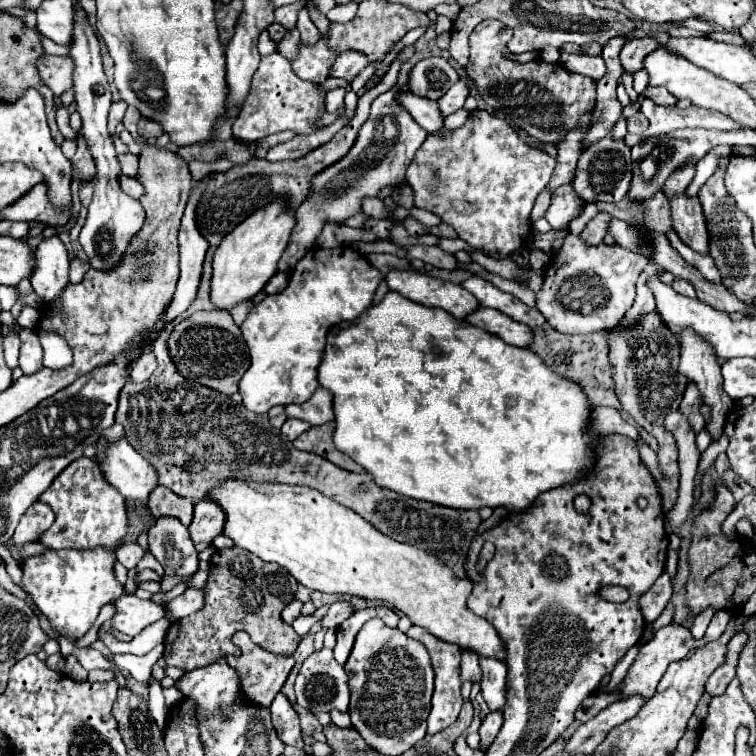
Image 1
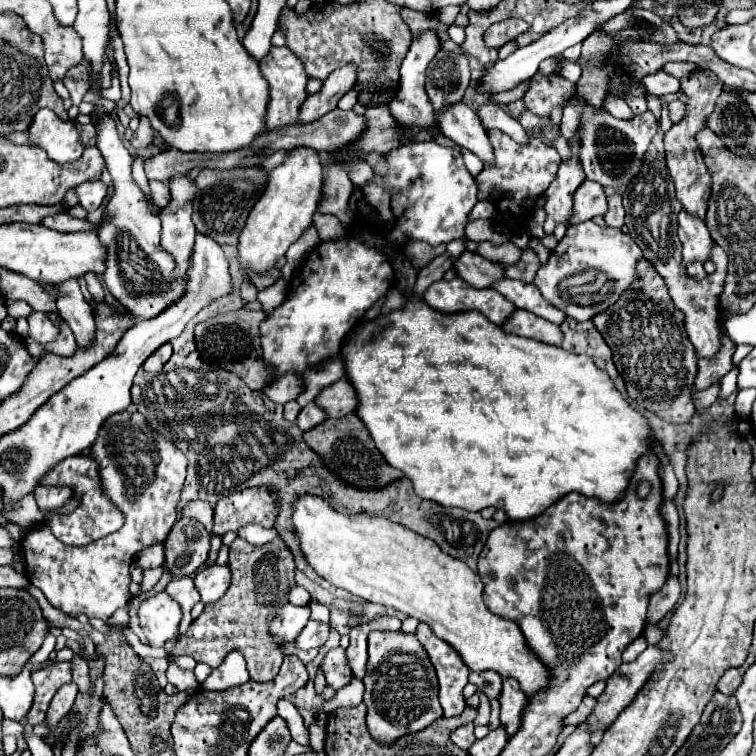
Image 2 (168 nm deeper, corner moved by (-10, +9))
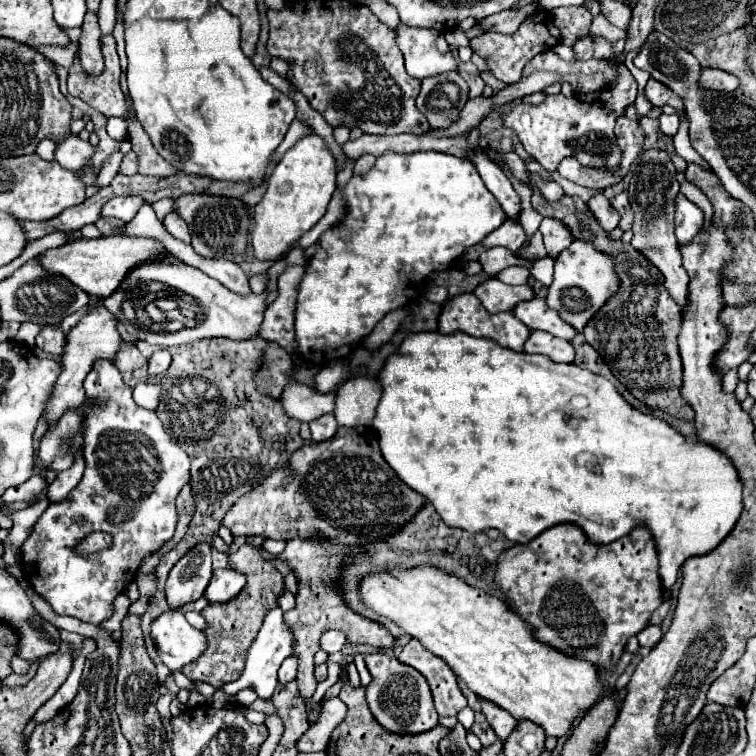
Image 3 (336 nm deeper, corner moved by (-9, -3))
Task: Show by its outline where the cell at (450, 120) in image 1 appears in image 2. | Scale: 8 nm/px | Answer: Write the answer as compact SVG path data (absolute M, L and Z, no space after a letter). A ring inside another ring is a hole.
M493 104L481 106L481 108L477 110L477 116L481 118L481 122L485 124L487 130L497 128L497 130L509 134L515 142L527 144L527 138L529 138L529 136L527 136L527 132L523 130L523 126L521 126L515 118L511 118L507 112L503 112L499 106L493 106Z

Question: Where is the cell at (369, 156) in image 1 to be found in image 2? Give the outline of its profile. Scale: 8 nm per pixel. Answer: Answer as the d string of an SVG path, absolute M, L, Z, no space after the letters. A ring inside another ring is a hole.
M425 30L425 32L413 36L409 52L401 64L401 84L399 84L395 98L389 102L389 108L391 108L391 114L397 118L397 122L409 130L419 130L423 126L435 124L435 110L425 92L425 70L439 50L441 50L441 40L439 40L437 32Z

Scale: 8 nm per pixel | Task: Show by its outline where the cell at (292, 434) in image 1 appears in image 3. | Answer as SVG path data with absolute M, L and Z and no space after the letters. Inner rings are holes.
M324 414L324 416L310 422L310 432L312 432L314 442L330 440L336 430L338 430L338 422L336 422L336 418L332 414Z

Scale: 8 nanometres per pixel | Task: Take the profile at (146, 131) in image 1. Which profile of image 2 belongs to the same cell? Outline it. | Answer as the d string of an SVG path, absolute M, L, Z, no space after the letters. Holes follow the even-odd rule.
M141 118L141 124L139 124L137 132L135 132L133 138L131 138L131 146L133 146L135 150L147 148L147 146L151 144L151 140L153 140L153 132L155 132L155 130L151 128L149 120L147 120L147 118Z

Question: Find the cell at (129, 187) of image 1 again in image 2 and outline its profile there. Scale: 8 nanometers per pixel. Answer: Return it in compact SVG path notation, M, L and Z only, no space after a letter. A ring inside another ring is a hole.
M153 180L153 182L149 182L149 186L151 186L151 196L153 196L155 204L157 206L167 206L169 200L171 200L171 192L169 192L167 184Z

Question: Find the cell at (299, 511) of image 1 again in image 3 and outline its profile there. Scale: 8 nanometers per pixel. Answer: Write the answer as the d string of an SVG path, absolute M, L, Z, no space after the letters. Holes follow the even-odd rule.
M398 564L394 568L386 568L384 572L366 574L358 580L358 594L370 610L386 616L412 638L418 638L426 650L440 656L476 696L498 704L516 720L526 718L540 724L546 730L546 736L564 736L570 730L574 716L596 704L596 698L602 692L596 668L590 666L590 662L562 656L546 644L540 644L534 640L530 624L526 624L518 614L510 612L500 598L478 590L466 584L462 578L452 576L432 564L420 564L414 568Z

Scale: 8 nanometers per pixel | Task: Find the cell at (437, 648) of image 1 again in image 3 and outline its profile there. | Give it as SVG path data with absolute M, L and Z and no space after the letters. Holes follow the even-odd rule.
M412 638L400 652L398 660L416 668L428 680L440 716L456 716L458 710L466 706L466 698L460 692L456 674L450 670L450 666L444 660L422 648L418 640Z

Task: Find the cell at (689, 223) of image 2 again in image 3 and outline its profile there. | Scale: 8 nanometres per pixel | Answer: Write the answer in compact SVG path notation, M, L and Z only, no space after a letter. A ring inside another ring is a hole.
M684 194L676 196L676 238L680 244L692 242L692 238L700 232L704 222L704 212L692 204Z

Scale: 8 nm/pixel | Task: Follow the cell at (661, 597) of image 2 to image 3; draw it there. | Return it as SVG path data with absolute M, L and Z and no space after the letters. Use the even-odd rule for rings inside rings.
M650 624L650 626L646 626L640 634L638 634L638 642L640 642L640 646L654 646L654 644L658 644L658 640L662 638L662 628L660 628L660 624Z

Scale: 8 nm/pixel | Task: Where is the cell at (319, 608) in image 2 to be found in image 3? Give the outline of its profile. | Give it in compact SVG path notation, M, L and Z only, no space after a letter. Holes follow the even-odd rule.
M326 630L326 634L322 632L320 648L324 652L336 652L342 648L342 644L346 644L346 636L342 636L342 632L338 632L338 630Z

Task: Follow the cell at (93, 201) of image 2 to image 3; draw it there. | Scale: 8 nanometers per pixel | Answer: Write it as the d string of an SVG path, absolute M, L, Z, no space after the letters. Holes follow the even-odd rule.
M118 196L102 206L102 216L112 216L122 222L132 220L144 200L140 196Z

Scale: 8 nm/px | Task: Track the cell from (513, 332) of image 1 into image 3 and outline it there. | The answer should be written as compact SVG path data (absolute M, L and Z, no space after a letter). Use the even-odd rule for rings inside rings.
M532 330L526 344L524 344L524 352L528 354L544 354L554 362L572 362L574 360L574 348L570 342L556 338L548 332L542 330Z

